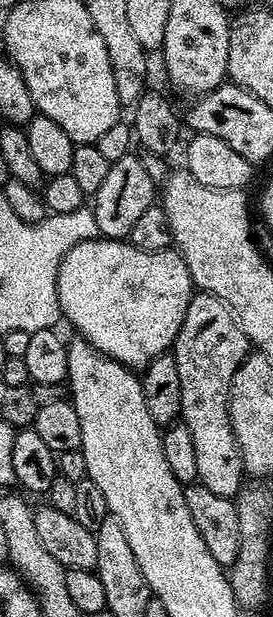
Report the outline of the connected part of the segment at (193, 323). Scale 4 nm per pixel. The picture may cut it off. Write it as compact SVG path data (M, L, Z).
M211 292L194 294L171 349L175 364L179 366L179 382L183 386L181 420L195 438L199 483L214 494L230 498L241 492L247 473L229 417L229 391L239 366L250 354L249 339L245 337L232 308Z

